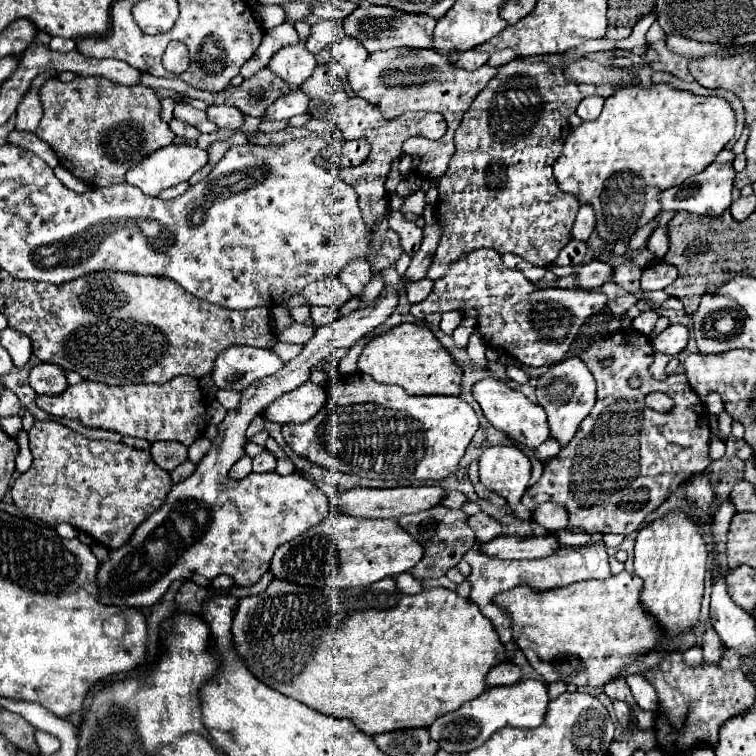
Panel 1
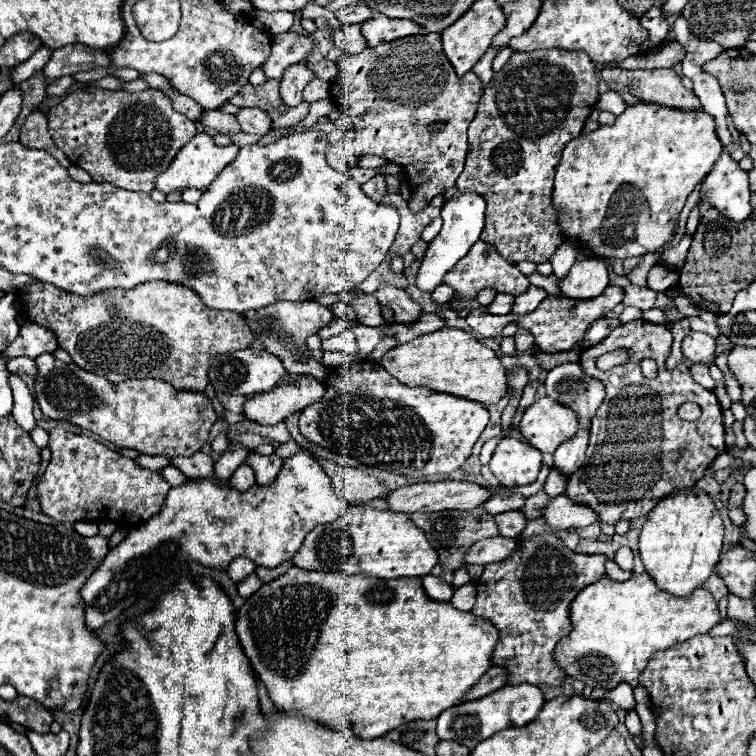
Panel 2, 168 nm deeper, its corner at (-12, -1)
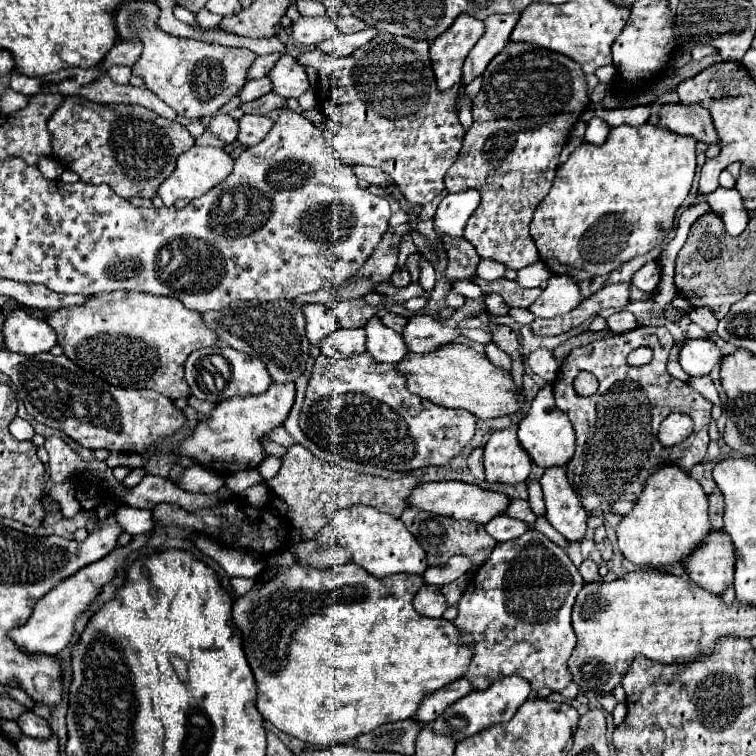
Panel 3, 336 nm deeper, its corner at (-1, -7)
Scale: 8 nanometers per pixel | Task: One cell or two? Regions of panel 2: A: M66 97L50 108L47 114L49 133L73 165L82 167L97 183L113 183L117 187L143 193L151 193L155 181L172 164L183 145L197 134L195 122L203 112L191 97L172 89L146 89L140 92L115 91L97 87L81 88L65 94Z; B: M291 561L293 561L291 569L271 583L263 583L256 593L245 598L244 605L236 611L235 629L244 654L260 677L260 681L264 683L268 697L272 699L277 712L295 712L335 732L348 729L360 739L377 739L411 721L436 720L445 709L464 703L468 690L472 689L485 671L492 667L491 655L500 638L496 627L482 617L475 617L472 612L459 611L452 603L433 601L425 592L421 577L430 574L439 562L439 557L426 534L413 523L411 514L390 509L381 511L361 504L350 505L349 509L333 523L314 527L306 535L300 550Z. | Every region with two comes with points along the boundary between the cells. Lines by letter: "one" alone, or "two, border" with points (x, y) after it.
A: two, border (158, 90), (178, 112), (185, 114), (194, 122)
B: two, border (293, 566), (307, 570), (338, 569), (349, 574), (361, 572), (386, 579), (420, 577)

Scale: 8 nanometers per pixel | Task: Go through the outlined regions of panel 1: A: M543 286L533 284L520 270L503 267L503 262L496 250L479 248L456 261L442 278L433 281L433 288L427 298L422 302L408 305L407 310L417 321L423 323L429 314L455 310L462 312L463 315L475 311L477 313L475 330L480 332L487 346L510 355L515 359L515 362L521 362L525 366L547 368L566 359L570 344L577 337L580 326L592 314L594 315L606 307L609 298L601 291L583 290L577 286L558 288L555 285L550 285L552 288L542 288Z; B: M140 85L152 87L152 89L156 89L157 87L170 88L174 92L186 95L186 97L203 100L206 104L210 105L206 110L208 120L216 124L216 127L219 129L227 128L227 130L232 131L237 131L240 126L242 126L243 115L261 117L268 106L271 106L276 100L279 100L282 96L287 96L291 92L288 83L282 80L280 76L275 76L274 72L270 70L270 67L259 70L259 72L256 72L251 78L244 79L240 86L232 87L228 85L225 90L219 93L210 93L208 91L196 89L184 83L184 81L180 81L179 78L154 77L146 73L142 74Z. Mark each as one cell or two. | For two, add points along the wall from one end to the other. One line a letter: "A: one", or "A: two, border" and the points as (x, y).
A: one
B: two, border (210, 105), (233, 105), (243, 114)

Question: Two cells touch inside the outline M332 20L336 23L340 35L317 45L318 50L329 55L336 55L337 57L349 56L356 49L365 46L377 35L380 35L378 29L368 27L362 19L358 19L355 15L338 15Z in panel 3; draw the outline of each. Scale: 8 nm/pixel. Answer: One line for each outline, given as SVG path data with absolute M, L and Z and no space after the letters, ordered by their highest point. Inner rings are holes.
M338 15L332 20L336 23L340 34L356 33L368 27L362 19L358 19L355 15Z
M367 27L365 30L356 31L356 33L340 34L327 39L317 45L318 50L324 51L329 55L337 57L346 57L354 53L359 47L365 46L377 35L380 35L378 29Z

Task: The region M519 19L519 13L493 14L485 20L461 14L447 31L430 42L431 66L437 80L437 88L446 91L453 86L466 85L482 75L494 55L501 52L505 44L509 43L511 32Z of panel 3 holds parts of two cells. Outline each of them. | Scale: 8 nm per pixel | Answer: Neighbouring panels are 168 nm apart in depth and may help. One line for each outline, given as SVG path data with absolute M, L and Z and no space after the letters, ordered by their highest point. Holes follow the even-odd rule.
M519 13L493 14L485 18L485 32L467 55L462 68L462 85L478 78L493 60L509 43L511 32L520 19Z
M461 14L447 31L430 42L431 66L439 90L462 85L465 59L483 32L484 20Z

